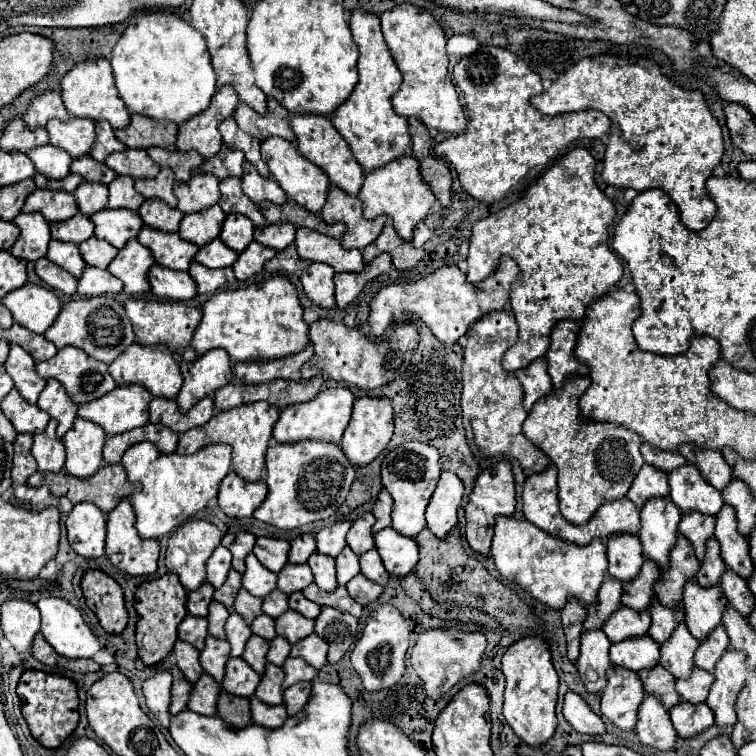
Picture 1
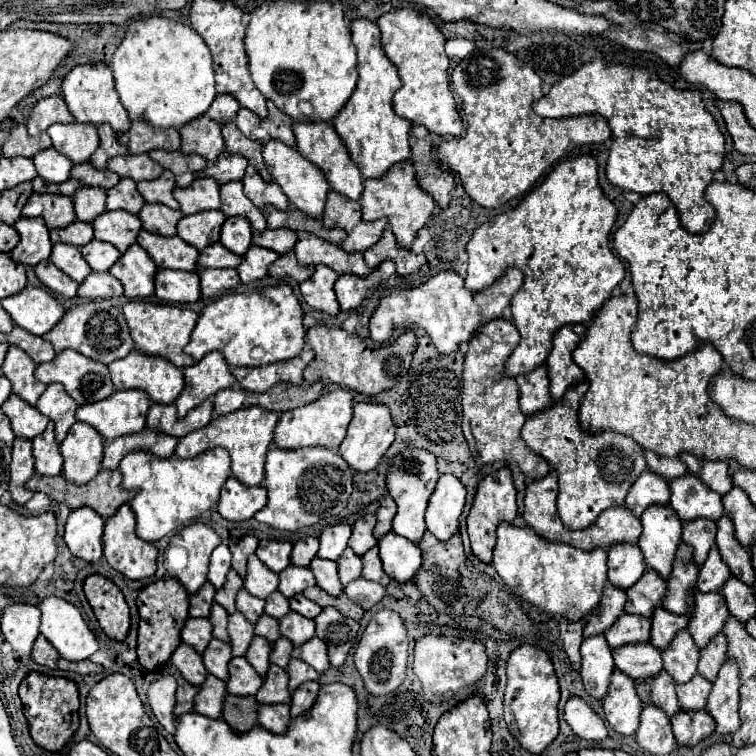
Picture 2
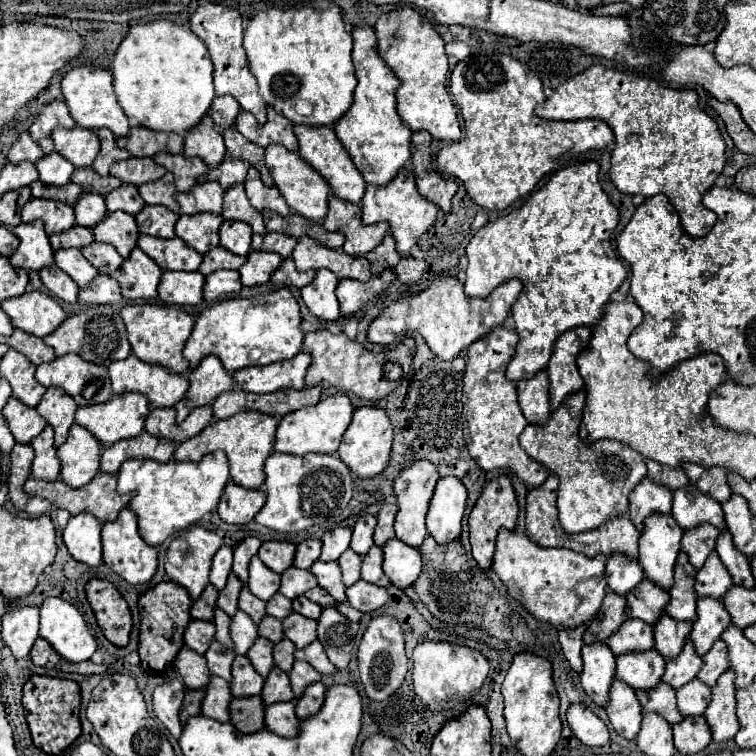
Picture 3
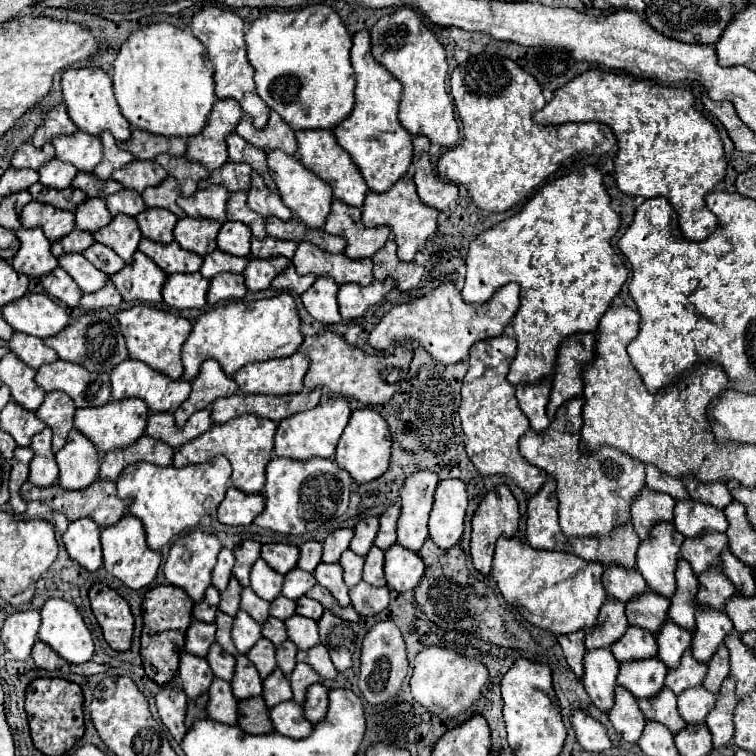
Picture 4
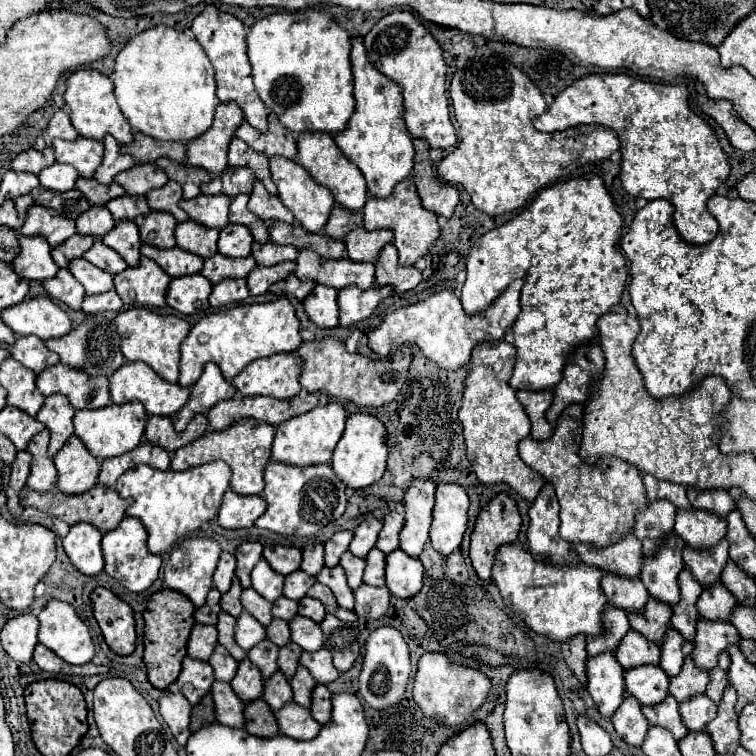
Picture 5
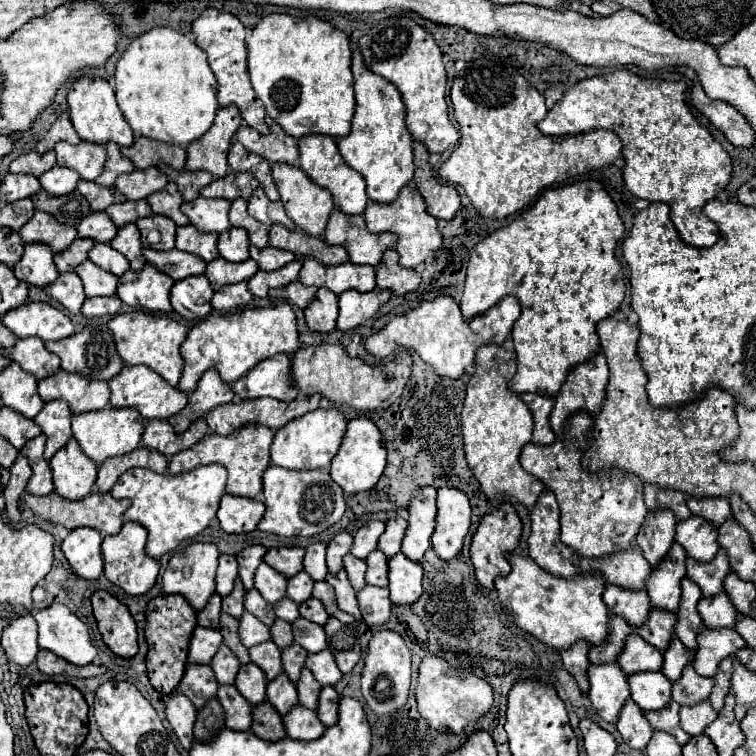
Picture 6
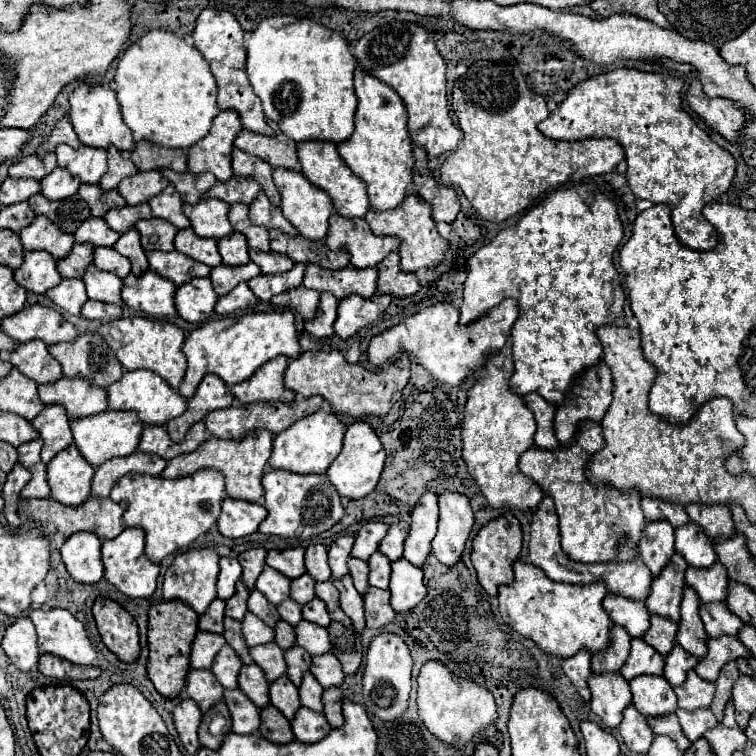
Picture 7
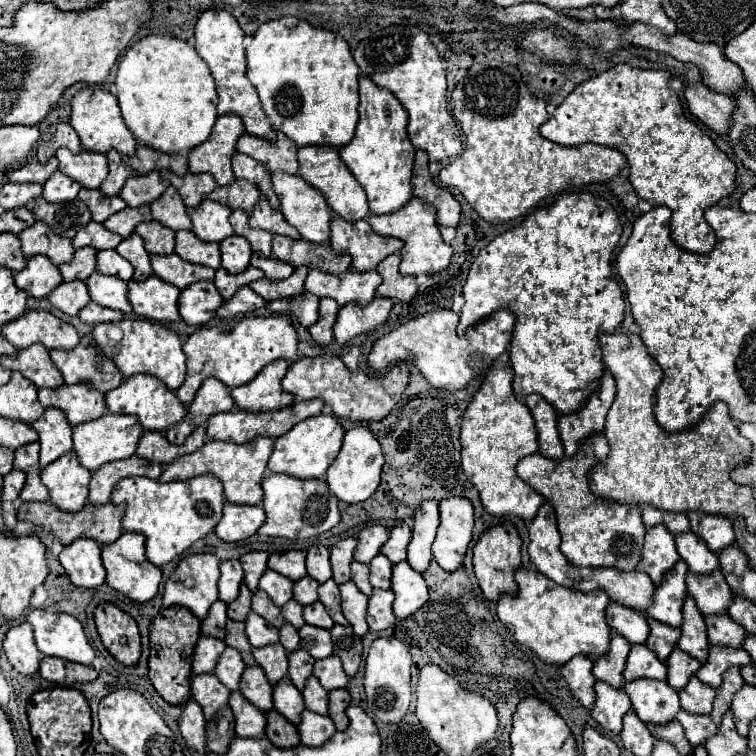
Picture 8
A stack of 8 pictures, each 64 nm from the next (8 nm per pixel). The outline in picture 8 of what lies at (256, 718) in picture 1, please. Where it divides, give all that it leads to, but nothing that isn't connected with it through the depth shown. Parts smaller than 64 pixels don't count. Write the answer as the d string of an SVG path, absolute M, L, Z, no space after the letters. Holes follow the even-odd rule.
M310 710L302 712L302 720L296 728L300 734L300 742L306 746L322 746L336 732L334 722L328 716L320 716Z

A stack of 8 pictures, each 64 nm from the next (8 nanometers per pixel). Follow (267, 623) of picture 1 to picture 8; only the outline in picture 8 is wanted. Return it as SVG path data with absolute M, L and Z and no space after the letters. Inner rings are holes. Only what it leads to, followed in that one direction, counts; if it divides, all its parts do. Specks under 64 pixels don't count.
M282 624L280 628L280 644L288 650L288 652L294 652L300 648L300 636L298 636L298 630L292 626L292 624Z

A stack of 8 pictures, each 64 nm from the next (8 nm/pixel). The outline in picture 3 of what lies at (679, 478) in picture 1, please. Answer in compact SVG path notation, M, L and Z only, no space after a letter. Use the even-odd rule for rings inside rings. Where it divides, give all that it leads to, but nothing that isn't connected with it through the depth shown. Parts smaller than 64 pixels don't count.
M690 484L674 490L672 516L684 530L690 530L702 522L714 524L718 530L724 528L720 502L710 496L704 496L704 492L700 492L696 486Z

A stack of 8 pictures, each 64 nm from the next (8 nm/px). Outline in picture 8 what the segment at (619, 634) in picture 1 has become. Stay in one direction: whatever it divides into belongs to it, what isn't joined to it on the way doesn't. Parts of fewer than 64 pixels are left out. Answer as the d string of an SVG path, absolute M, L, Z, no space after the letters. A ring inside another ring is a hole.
M634 644L626 668L624 680L632 682L638 678L652 678L652 680L666 680L666 664L658 660L658 656L646 644Z

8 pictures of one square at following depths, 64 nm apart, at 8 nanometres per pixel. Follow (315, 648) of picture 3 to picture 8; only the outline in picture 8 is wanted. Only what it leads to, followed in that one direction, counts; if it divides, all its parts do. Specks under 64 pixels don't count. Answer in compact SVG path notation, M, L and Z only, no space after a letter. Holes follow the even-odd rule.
M328 656L314 662L314 676L320 680L320 684L330 692L334 688L344 688L348 684L348 676L342 668L342 662L338 656Z

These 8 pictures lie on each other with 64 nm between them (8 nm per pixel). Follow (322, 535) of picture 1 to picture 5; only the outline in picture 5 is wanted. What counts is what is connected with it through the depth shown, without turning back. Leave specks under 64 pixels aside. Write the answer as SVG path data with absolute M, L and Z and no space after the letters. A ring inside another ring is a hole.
M344 530L344 532L336 532L336 534L324 544L326 566L338 566L338 564L340 564L340 556L348 550L350 540L352 540L352 532L350 532L350 530Z

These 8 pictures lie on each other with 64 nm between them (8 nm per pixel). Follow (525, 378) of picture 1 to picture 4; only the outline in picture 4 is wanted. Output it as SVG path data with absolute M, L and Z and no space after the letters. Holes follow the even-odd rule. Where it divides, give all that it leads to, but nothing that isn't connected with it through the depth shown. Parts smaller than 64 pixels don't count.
M540 380L538 384L518 384L516 398L520 410L528 416L530 428L534 432L542 432L548 428L550 420L546 416L546 404L550 398L550 380Z

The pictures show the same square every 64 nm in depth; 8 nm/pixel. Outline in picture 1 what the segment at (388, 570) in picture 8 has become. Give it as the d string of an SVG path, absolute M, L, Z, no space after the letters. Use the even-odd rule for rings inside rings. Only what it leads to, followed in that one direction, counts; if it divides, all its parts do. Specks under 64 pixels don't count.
M372 548L372 550L368 550L366 554L360 556L360 568L362 568L362 574L366 578L370 578L372 582L376 582L380 586L384 586L388 582L388 578L390 578L390 574L386 572L376 548Z

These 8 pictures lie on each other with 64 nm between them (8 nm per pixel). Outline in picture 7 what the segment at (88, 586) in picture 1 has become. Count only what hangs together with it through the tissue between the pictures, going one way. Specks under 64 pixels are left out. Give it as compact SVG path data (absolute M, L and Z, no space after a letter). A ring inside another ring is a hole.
M98 596L94 600L92 612L106 648L122 662L134 662L140 654L140 646L138 626L130 612L106 596Z

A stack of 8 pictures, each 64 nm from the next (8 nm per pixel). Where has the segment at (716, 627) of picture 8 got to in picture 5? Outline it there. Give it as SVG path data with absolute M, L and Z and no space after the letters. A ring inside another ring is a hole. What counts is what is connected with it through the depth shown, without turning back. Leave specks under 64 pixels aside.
M718 580L718 584L712 584L710 588L704 588L696 608L702 618L708 620L730 620L730 612L736 604L736 598L730 594L730 590Z

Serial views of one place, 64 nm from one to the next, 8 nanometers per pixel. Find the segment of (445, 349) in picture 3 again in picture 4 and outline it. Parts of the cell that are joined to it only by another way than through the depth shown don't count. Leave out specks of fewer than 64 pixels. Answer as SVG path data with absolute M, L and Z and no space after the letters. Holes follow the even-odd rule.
M446 282L428 292L426 296L420 296L416 300L388 310L384 318L372 328L368 342L372 348L386 350L402 338L412 338L418 340L430 352L430 356L434 356L442 364L456 364L468 356L472 344L492 336L500 336L504 332L504 326L512 320L512 316L518 310L518 294L520 286L516 282L510 282L504 288L498 288L498 292L494 292L494 296L488 302L466 304L456 284Z

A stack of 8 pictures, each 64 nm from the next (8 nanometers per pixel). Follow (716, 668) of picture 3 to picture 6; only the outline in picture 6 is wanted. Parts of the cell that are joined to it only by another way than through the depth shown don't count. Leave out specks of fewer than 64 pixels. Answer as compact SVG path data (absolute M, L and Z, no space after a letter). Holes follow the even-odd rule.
M726 656L720 666L718 666L718 672L714 674L714 688L712 688L712 694L710 694L710 704L714 706L714 710L720 710L722 704L724 704L724 696L730 692L730 672L732 672L732 658Z

